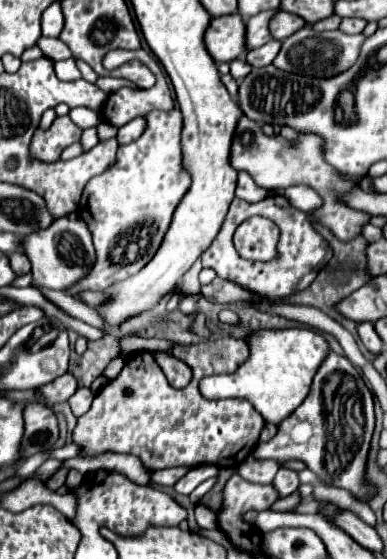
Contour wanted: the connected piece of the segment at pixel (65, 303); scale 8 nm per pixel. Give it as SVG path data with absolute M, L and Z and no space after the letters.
M39 290L51 304L55 304L61 312L77 318L77 320L83 320L85 324L91 324L99 330L105 330L105 324L103 320L99 318L99 314L95 312L95 308L87 306L85 302L81 302L79 298L73 298L69 296L67 292L55 292L55 290Z

